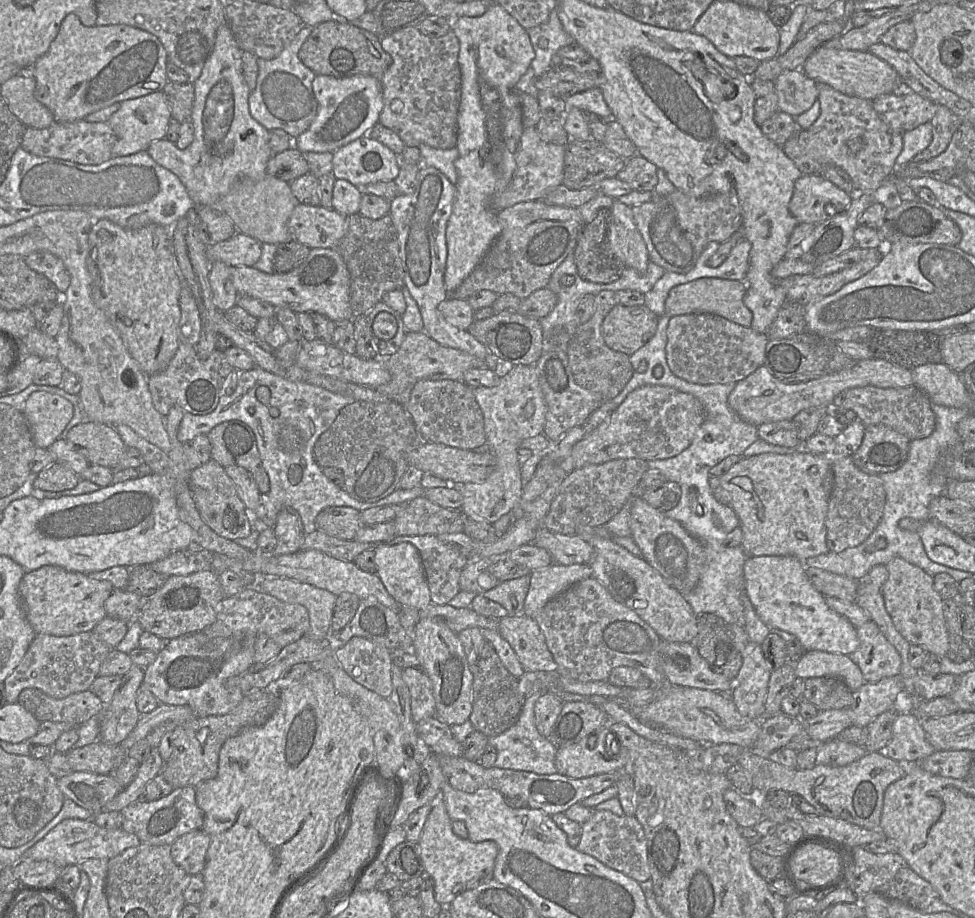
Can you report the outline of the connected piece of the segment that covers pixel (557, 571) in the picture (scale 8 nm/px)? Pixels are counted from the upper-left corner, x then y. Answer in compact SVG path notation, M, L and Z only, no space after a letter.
M588 564L552 565L530 573L531 582L524 601L523 615L532 617L547 602L564 592L573 584L592 577L592 569Z

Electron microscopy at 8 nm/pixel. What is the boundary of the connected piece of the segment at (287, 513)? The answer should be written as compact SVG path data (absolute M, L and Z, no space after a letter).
M282 509L277 515L273 531L277 540L273 555L293 554L300 551L305 529L295 510Z

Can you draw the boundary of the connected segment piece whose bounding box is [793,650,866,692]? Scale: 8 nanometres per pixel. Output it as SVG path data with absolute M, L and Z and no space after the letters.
M819 650L804 651L793 665L796 677L835 677L842 680L852 692L866 683L861 670L848 655Z

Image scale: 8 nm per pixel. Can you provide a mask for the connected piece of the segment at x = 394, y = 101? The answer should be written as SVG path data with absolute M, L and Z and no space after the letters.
M409 27L382 36L380 44L391 56L392 64L381 78L383 108L378 122L395 132L406 147L424 144L438 149L455 148L461 92L456 34L450 30L441 37L430 38L416 27Z

